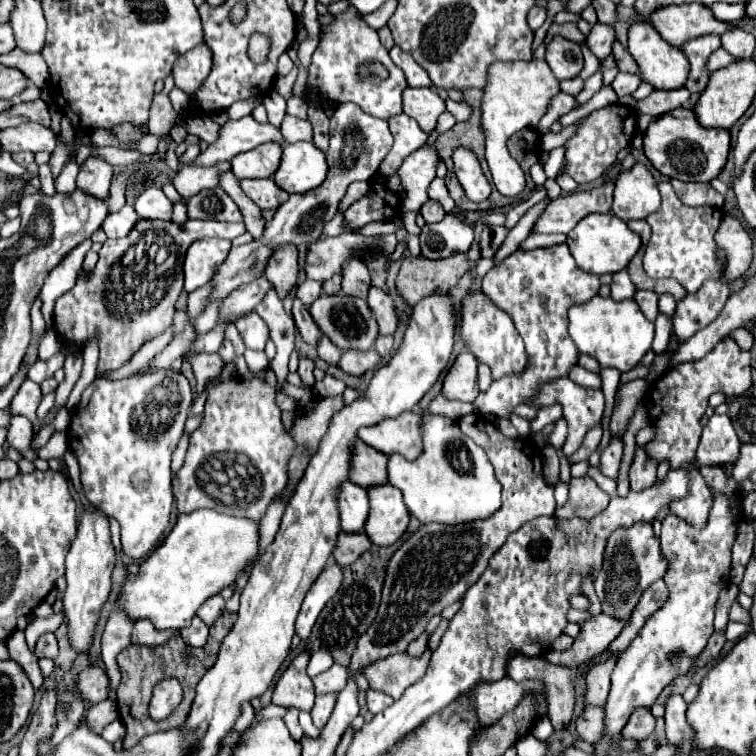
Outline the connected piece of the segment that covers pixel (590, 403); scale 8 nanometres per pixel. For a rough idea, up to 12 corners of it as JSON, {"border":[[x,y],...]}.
{"border":[[570,378],[540,392],[540,408],[562,404],[570,426],[562,446],[570,458],[604,412],[602,390]]}

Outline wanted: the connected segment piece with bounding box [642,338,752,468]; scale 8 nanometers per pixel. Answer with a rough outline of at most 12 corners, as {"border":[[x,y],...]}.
{"border":[[724,338],[644,394],[658,464],[690,466],[714,392],[752,384],[750,352]]}

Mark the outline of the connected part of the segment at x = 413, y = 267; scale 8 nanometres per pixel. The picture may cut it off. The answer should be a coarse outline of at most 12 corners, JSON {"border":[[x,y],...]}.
{"border":[[478,242],[444,260],[408,254],[396,280],[406,302],[450,290],[480,258]]}

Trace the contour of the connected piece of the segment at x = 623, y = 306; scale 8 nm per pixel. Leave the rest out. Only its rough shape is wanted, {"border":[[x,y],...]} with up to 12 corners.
{"border":[[594,296],[568,310],[582,354],[620,372],[652,348],[636,300]]}

